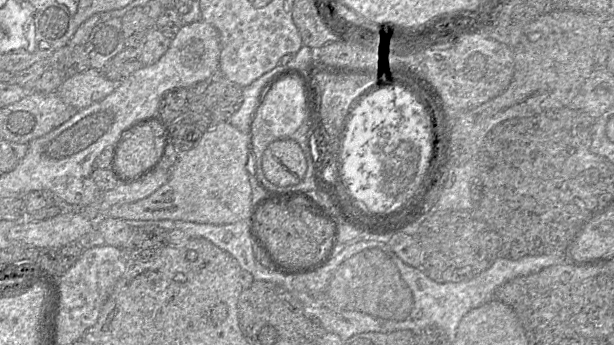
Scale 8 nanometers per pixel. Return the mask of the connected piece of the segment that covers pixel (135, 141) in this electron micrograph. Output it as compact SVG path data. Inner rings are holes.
M152 127L137 128L119 147L116 167L123 175L133 176L151 167L157 158Z

